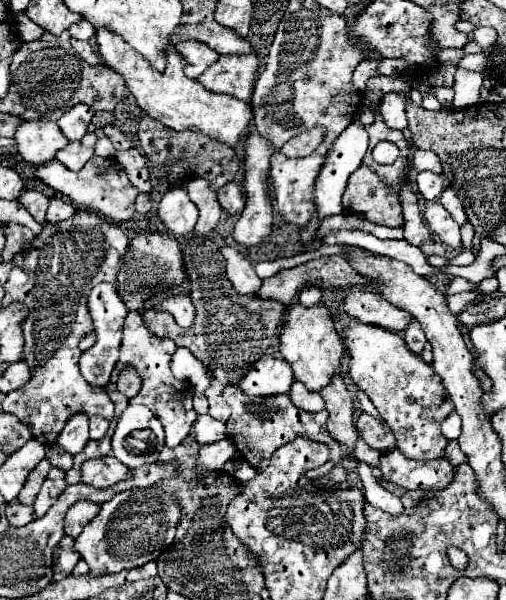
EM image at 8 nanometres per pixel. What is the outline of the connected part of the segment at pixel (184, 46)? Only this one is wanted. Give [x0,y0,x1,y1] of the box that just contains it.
[176,40,220,78]

